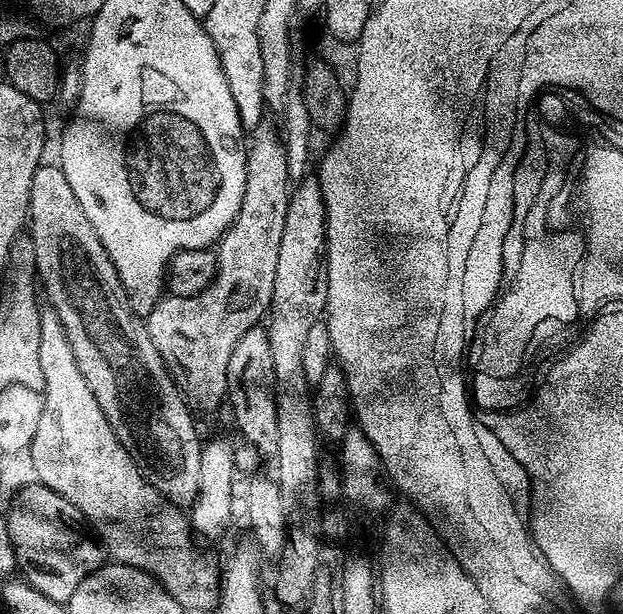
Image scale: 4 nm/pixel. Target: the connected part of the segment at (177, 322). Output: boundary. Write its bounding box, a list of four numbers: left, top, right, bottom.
[147,121,291,411]

